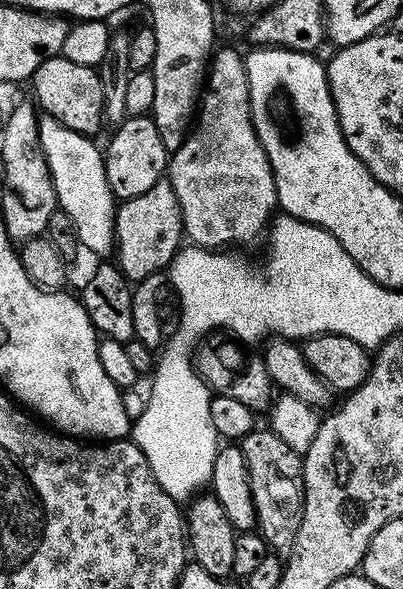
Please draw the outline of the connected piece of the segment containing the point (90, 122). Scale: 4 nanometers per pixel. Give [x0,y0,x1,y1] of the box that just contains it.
[32,54,104,137]

